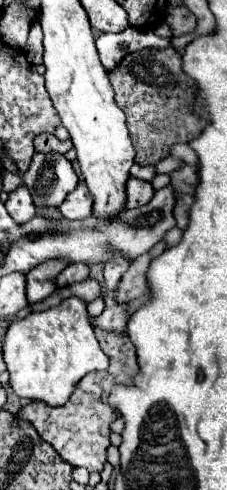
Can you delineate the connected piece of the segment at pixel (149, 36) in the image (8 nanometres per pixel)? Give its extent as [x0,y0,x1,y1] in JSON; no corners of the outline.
[96,28,170,70]

